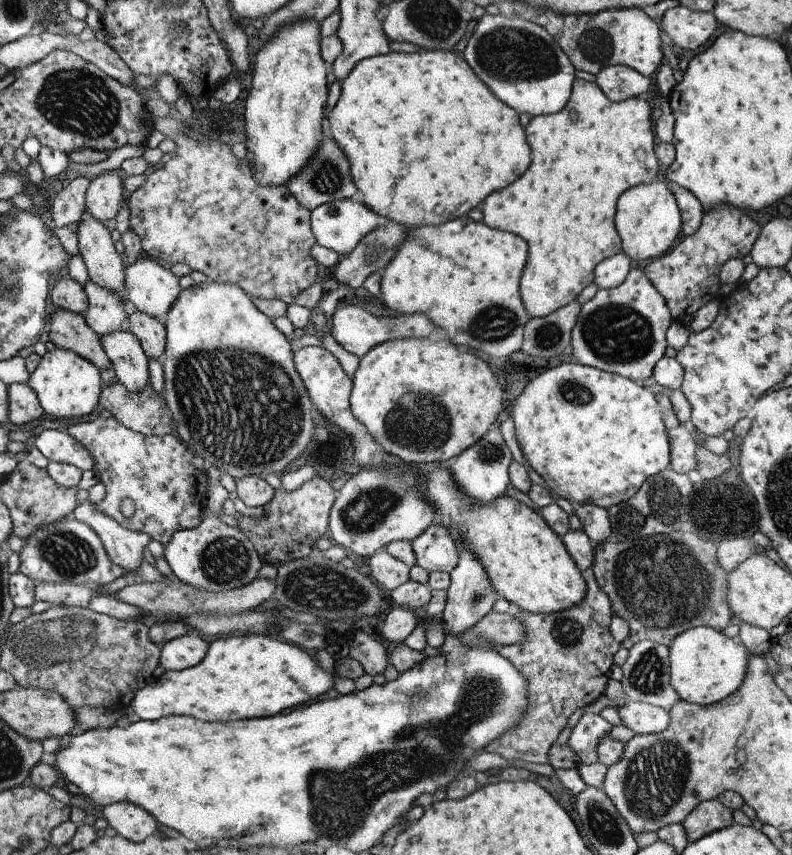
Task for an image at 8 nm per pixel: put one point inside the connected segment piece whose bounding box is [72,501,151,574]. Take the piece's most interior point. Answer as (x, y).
(125, 547)

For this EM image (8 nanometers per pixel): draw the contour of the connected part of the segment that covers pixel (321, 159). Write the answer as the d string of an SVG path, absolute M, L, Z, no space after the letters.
M332 136L320 144L316 154L306 164L306 168L294 178L290 178L290 182L286 186L298 202L310 211L322 204L341 199L352 199L352 196L358 194L358 188L356 188L352 174L350 174L350 162Z

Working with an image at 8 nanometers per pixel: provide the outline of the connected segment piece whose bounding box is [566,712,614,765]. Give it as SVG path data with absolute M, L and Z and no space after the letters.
M586 712L572 728L568 746L576 752L581 765L599 762L598 746L604 738L610 737L613 725L601 715Z

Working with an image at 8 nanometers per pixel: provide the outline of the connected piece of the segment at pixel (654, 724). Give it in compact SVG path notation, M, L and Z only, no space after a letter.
M628 702L618 709L624 726L634 731L635 735L664 732L670 726L669 710L642 702Z

